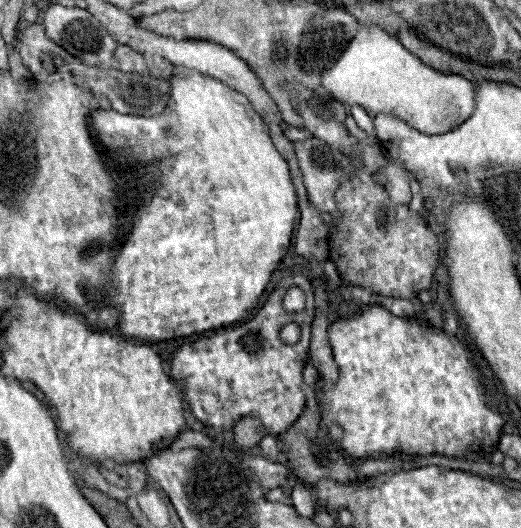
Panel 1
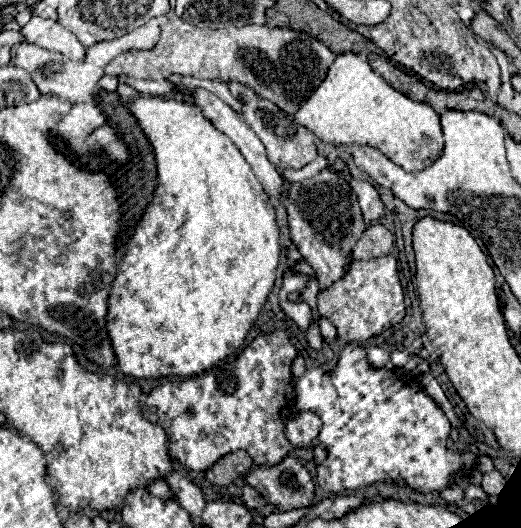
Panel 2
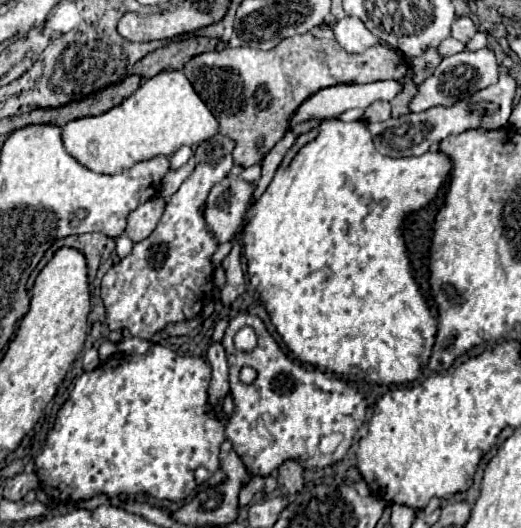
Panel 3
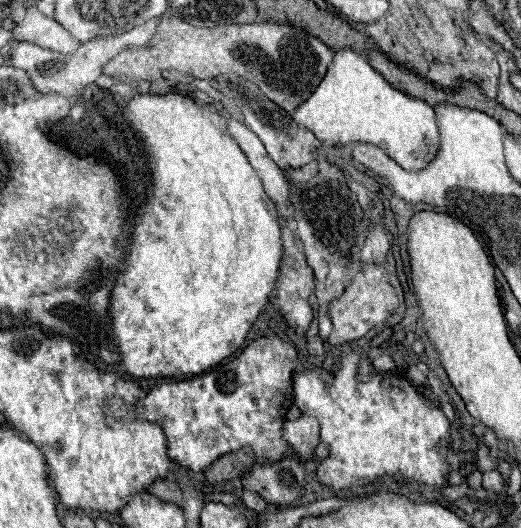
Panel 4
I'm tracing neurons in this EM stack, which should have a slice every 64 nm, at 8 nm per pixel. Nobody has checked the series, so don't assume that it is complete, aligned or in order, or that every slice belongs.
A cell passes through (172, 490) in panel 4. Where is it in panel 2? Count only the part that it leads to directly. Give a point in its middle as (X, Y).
(160, 489)

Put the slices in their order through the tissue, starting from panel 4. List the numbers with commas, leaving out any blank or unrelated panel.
4, 2, 1, 3

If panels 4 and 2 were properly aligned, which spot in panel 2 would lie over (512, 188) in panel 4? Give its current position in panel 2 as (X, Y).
(512, 188)

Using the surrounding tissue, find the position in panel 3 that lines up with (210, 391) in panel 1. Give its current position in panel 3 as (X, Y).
(328, 432)

